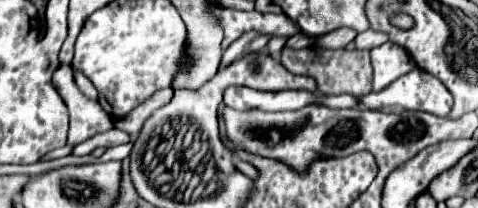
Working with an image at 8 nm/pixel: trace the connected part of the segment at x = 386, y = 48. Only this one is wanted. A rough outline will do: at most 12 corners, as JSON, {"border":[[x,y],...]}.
{"border":[[395,43],[371,51],[373,91],[417,65]]}

